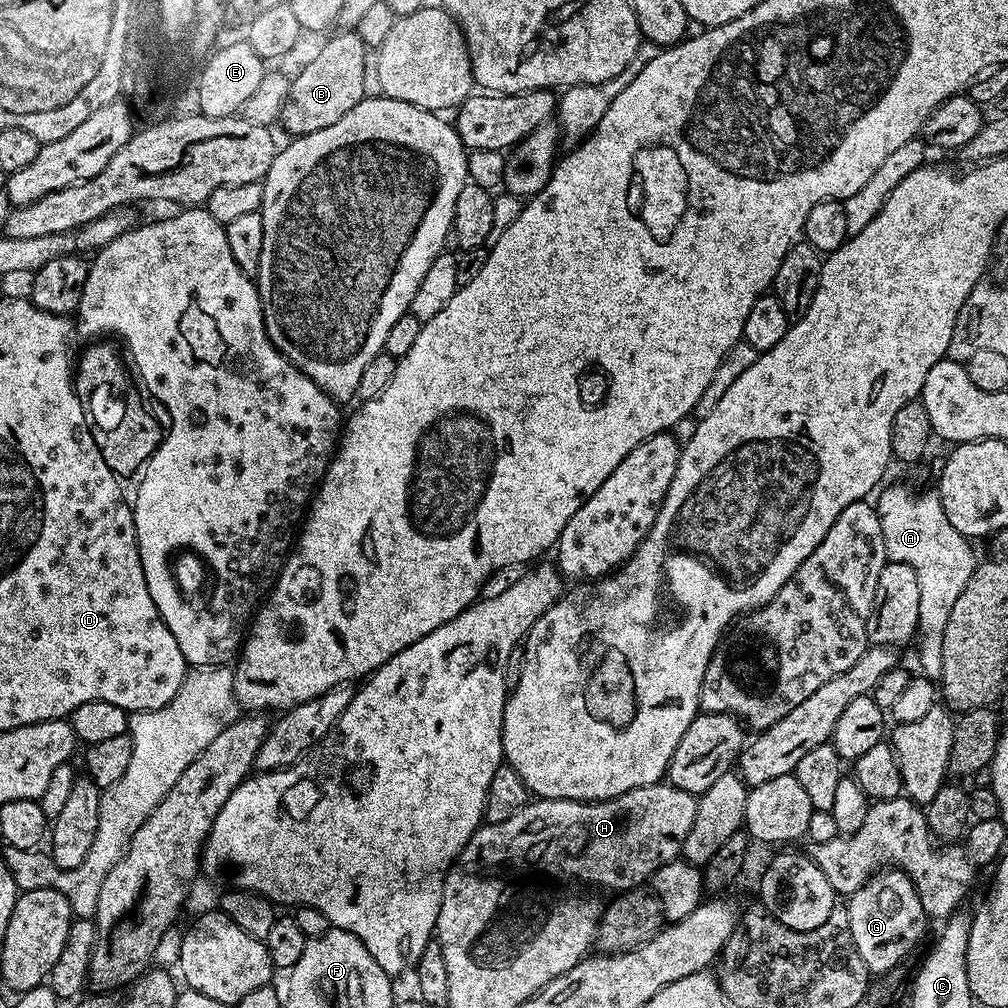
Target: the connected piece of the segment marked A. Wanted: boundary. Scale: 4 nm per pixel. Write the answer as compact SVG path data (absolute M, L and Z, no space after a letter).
M890 486L882 492L877 495L875 509L882 526L885 559L889 563L902 562L910 566L918 577L918 660L921 675L936 682L942 674L942 631L954 603L958 602L963 587L976 569L978 558L974 556L971 541L956 531L946 518L935 491L914 497L904 486Z

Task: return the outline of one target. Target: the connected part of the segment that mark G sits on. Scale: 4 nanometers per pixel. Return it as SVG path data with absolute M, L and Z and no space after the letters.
M901 869L881 870L863 884L853 896L847 897L850 918L850 938L854 938L856 953L869 973L883 974L899 965L903 956L924 936L926 917L912 879Z

